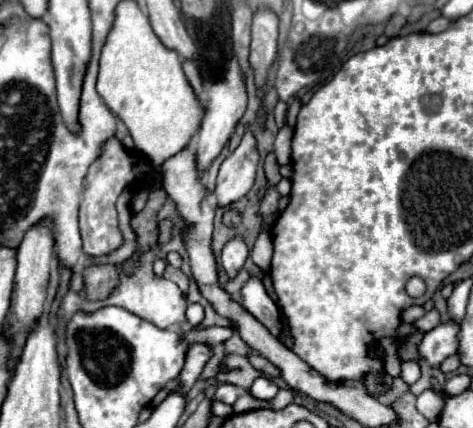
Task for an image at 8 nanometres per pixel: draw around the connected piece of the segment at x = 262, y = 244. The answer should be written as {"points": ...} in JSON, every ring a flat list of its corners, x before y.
{"points":[[260,230,256,242,254,242,252,250,250,250,250,258,254,260,254,264,256,264,260,270,264,270,264,272,270,270,270,260,272,260,272,238,270,238,270,234,268,234,266,230]]}

